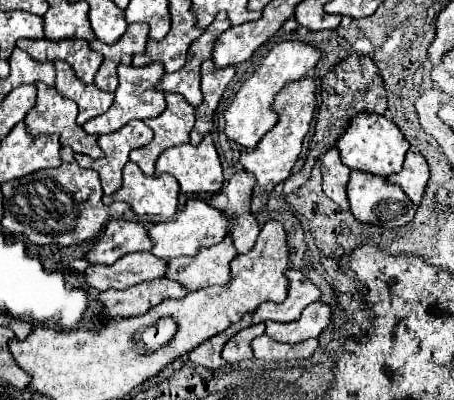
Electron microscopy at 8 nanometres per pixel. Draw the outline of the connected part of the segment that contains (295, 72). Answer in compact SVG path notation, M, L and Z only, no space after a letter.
M287 40L287 42L275 44L269 50L269 54L265 56L265 60L261 62L261 66L251 74L251 78L247 78L243 82L243 86L235 94L231 106L225 110L227 138L241 144L247 150L253 150L259 144L259 140L277 124L277 114L271 108L275 96L283 90L285 84L301 80L311 68L315 68L319 58L321 58L321 50L307 42Z

